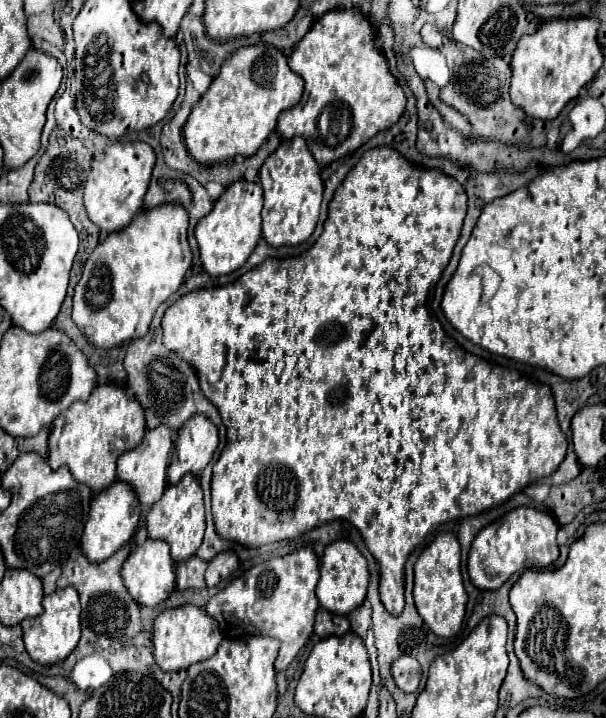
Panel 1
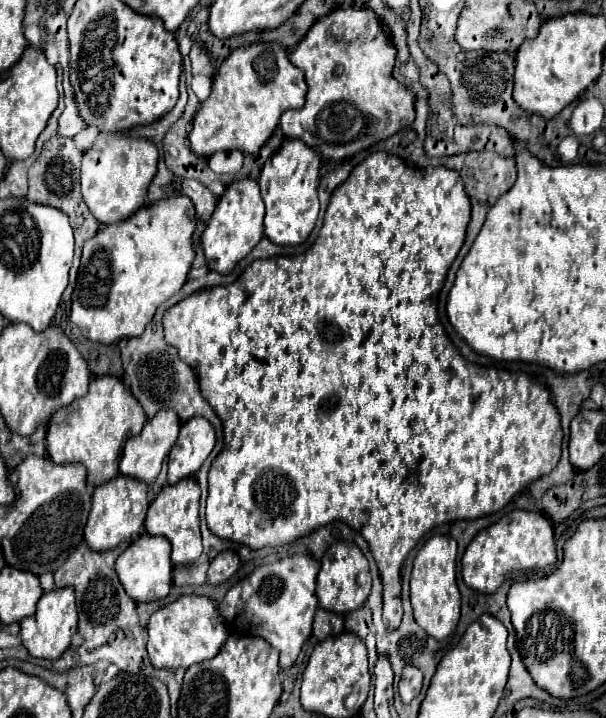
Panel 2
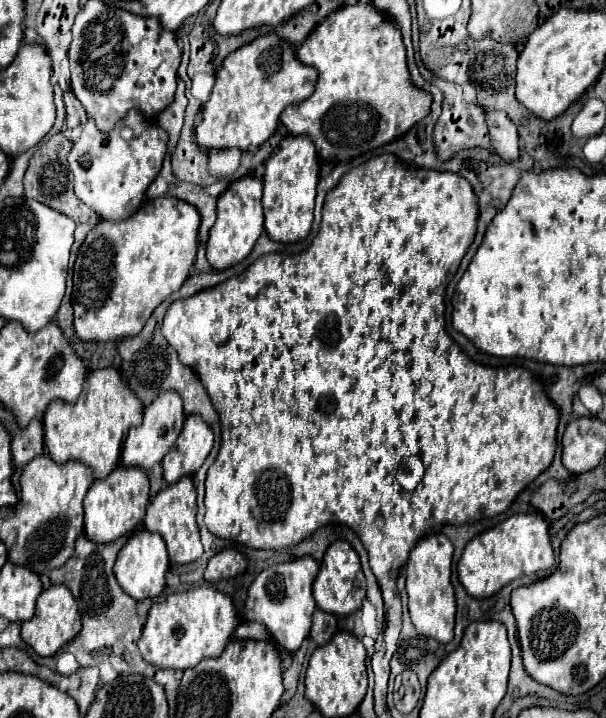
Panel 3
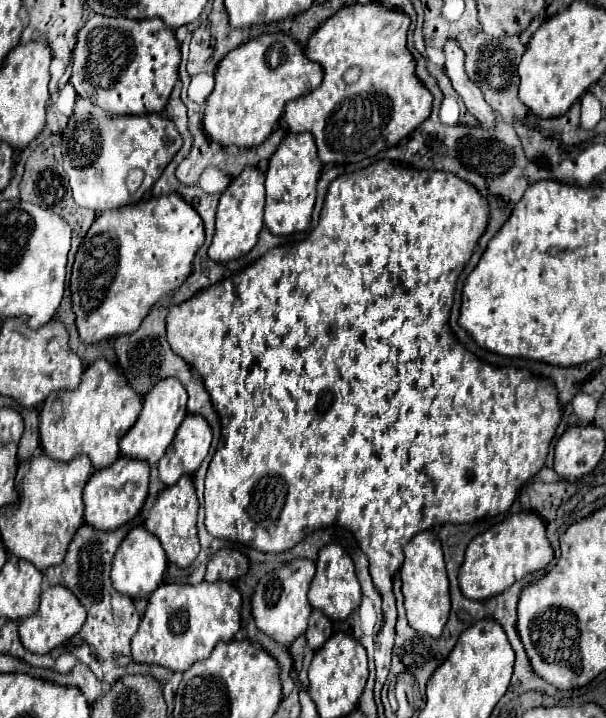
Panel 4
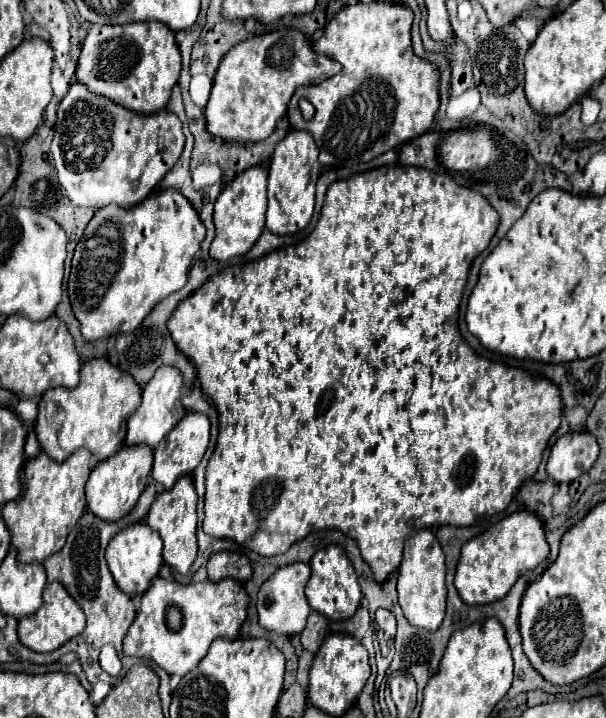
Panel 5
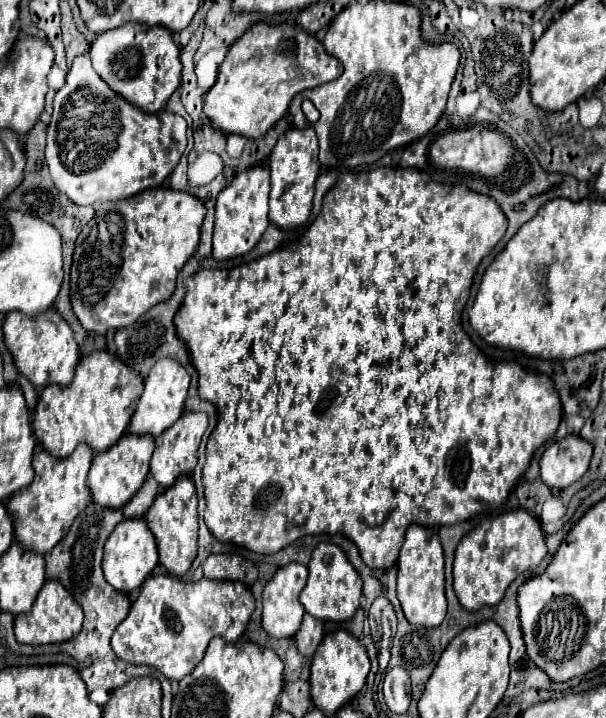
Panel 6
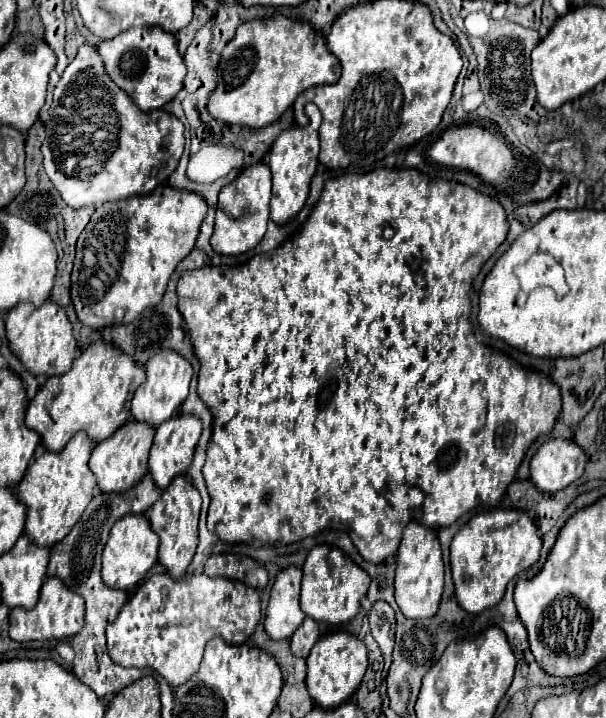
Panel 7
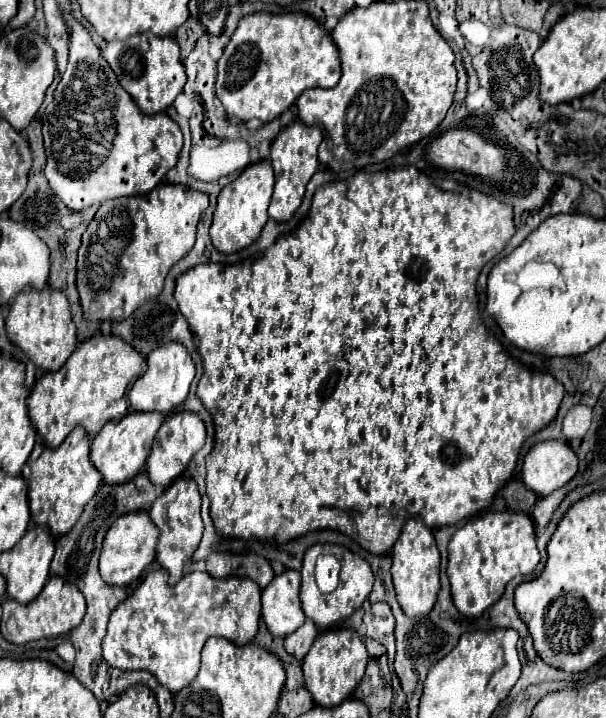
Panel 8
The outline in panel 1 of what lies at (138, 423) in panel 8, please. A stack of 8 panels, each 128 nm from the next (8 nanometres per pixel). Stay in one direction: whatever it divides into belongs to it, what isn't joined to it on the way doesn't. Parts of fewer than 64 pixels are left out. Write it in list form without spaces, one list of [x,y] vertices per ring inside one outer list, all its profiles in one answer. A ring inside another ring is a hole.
[[[114,482],[104,492],[96,494],[92,498],[90,514],[80,538],[82,552],[90,562],[104,562],[104,558],[110,558],[118,548],[128,544],[136,532],[136,524],[140,518],[140,502],[134,494],[134,490],[126,482]]]

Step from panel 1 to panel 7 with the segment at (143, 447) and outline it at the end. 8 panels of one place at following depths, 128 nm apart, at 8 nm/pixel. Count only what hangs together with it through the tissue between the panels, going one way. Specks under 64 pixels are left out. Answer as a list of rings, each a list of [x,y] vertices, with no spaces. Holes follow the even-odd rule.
[[[162,350],[156,356],[152,356],[146,364],[146,382],[134,392],[134,398],[132,398],[130,412],[132,412],[134,420],[146,422],[156,428],[162,422],[166,422],[168,418],[172,418],[188,396],[190,380],[192,380],[192,366],[180,354],[176,354],[172,350]]]

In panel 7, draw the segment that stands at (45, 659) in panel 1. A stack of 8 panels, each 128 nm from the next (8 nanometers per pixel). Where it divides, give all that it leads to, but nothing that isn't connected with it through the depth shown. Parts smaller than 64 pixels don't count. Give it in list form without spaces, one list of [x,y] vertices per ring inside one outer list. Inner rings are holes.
[[[46,578],[40,600],[32,610],[14,608],[10,612],[10,638],[16,642],[30,640],[60,640],[70,638],[84,626],[84,598],[64,586],[60,578]]]

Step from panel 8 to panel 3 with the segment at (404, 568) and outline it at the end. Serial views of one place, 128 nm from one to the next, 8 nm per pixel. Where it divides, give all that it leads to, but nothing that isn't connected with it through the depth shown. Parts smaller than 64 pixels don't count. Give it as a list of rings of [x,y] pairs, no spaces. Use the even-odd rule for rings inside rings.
[[[432,534],[428,538],[422,538],[414,546],[406,564],[406,574],[408,574],[406,592],[410,598],[408,600],[410,618],[420,634],[434,638],[438,642],[450,642],[454,638],[456,600],[454,600],[454,588],[450,582],[452,556],[454,556],[454,544],[444,534]]]

